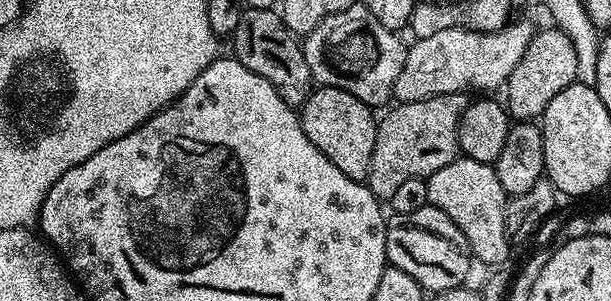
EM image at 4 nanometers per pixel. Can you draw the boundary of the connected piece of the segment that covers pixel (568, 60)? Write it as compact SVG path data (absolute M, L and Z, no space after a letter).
M556 27L550 29L539 28L534 42L524 53L524 59L516 63L512 75L508 75L504 86L504 104L507 113L515 122L534 121L541 118L542 113L564 91L564 87L575 84L576 75L576 50L572 47L572 39L564 31Z

